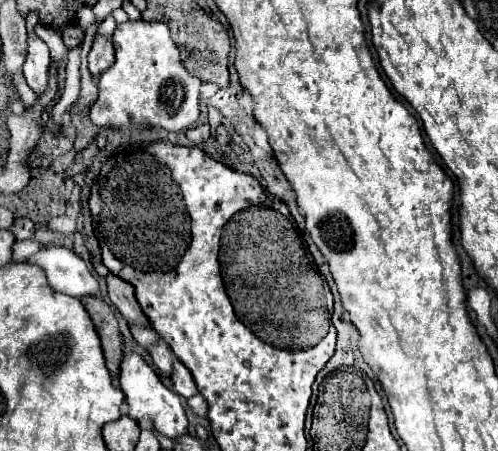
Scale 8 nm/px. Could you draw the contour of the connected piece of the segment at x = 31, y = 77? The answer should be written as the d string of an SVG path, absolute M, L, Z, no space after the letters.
M28 34L26 40L26 60L24 60L24 76L28 86L42 94L48 82L48 66L50 66L50 52L48 46L34 34Z

